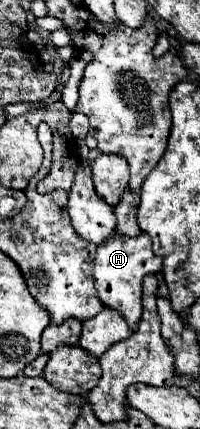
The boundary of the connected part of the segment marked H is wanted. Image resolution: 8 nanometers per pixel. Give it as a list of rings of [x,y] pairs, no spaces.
[[[143,233],[141,237],[117,237],[117,235],[113,235],[101,247],[97,247],[93,277],[95,277],[99,299],[105,307],[121,313],[131,331],[137,329],[137,323],[139,323],[141,311],[143,311],[143,305],[141,305],[143,277],[157,275],[161,271],[161,265],[163,265],[163,261],[161,261],[161,257],[157,257],[153,253],[147,233]]]

